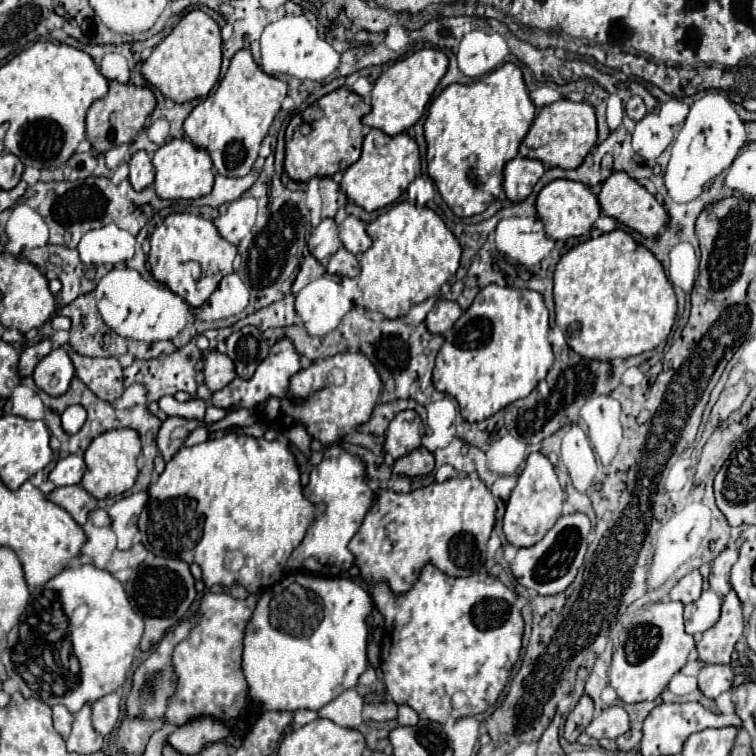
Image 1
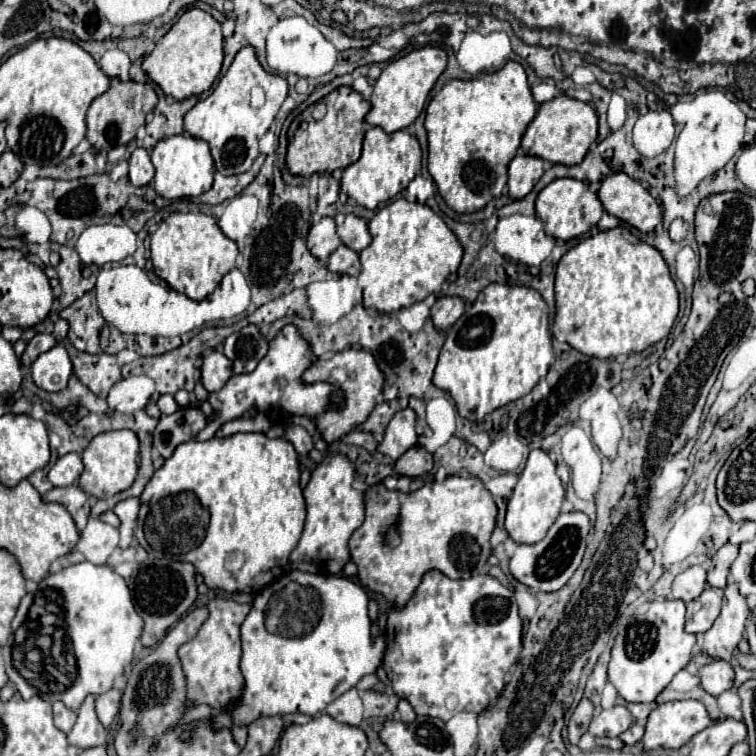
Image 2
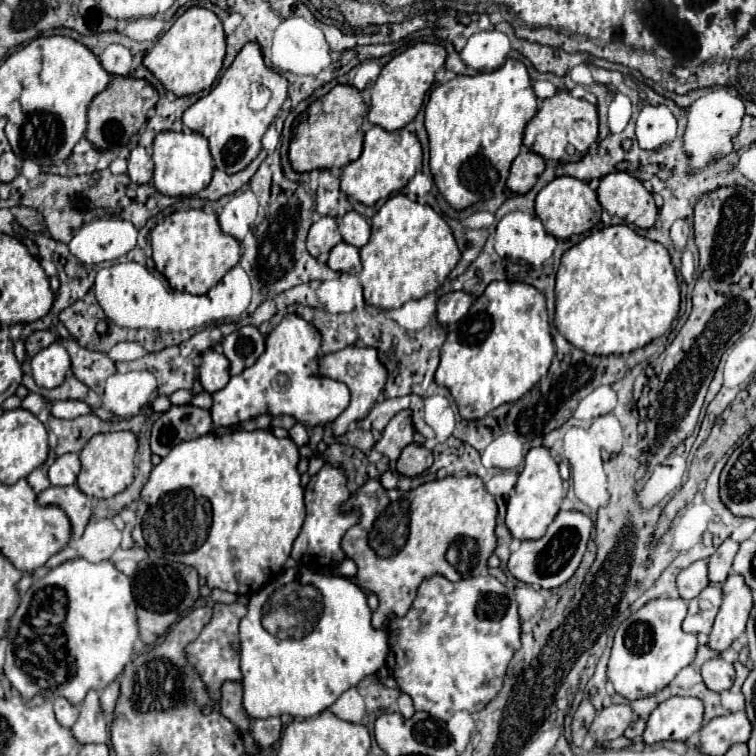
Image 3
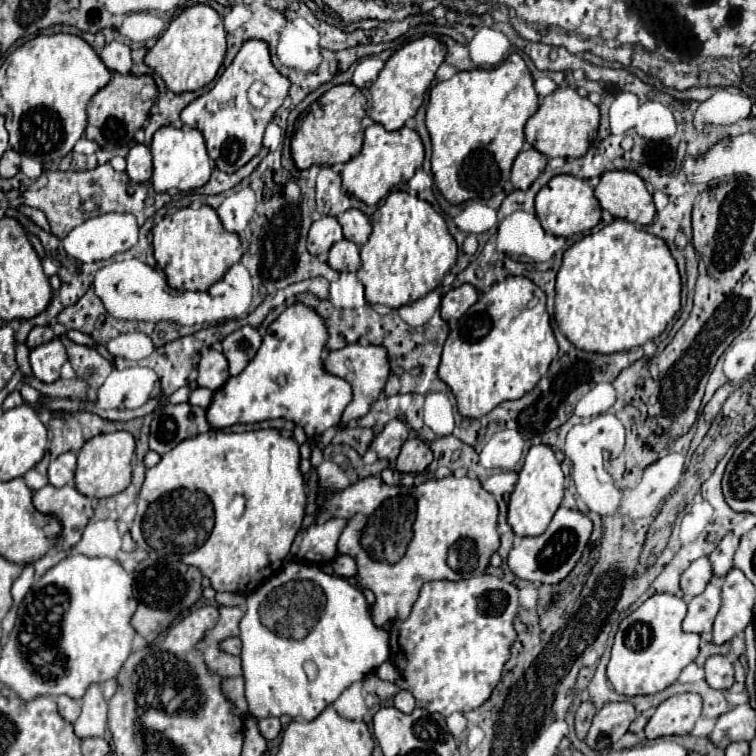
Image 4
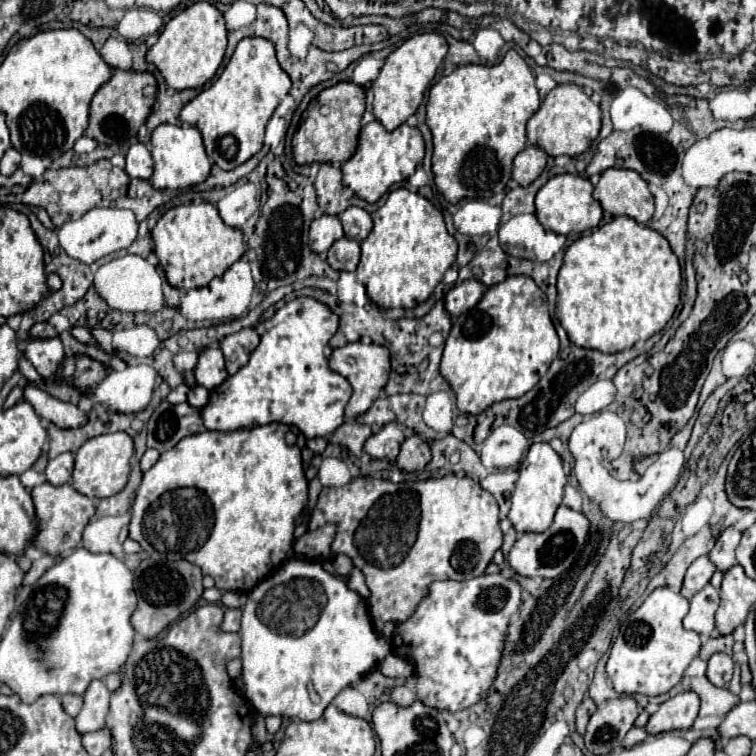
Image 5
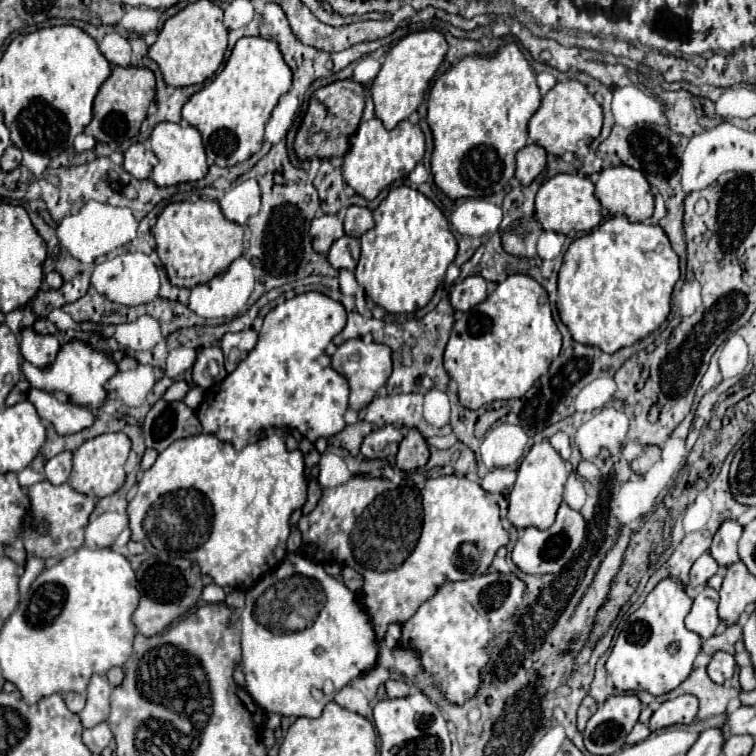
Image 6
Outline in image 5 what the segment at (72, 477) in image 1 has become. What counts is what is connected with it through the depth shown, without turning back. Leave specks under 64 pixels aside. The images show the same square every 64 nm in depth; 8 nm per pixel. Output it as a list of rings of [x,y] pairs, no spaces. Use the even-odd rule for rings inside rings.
[[[64,452],[64,454],[60,454],[60,456],[56,456],[54,460],[48,462],[46,480],[54,486],[66,484],[72,476],[72,468],[74,468],[74,456],[70,452]]]

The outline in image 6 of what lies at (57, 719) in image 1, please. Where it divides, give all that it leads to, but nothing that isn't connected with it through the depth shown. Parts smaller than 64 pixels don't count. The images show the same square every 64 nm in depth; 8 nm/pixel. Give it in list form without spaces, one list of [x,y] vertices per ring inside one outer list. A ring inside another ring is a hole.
[[[68,692],[64,694],[64,700],[66,700],[66,706],[72,710],[72,712],[82,712],[84,710],[84,704],[86,704],[86,692]]]

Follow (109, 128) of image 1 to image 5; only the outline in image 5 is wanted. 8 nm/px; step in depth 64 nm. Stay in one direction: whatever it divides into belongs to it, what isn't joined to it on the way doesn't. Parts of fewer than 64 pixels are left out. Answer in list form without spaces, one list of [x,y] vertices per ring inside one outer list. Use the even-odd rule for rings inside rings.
[[[114,70],[112,78],[100,86],[90,104],[90,124],[86,128],[86,136],[94,138],[106,146],[122,146],[136,138],[140,124],[146,120],[152,104],[156,100],[156,78],[150,72],[134,72],[134,70]]]

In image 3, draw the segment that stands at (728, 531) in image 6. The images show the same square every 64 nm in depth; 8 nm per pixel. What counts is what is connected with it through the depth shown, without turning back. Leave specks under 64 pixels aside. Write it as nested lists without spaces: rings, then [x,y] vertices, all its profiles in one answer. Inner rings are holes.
[[[726,538],[718,550],[710,556],[710,570],[708,570],[708,578],[710,582],[724,582],[730,574],[730,568],[732,568],[732,560],[738,552],[738,542],[732,540],[732,538]]]

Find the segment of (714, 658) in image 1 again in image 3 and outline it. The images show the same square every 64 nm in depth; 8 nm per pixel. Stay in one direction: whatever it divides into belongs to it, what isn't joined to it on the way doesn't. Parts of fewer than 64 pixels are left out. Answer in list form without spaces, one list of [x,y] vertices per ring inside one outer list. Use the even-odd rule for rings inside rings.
[[[732,572],[722,584],[722,606],[710,632],[708,646],[718,652],[724,652],[744,632],[750,610],[752,590],[748,588],[744,576]]]

